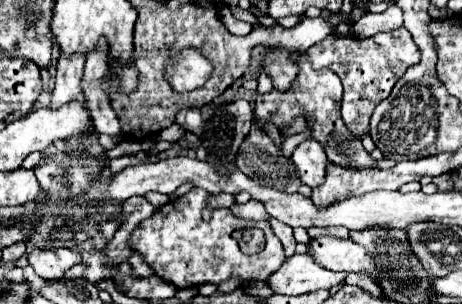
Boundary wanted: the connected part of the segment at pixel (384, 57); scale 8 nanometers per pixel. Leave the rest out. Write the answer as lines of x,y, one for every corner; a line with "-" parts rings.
401,26
391,32
381,32
371,38
343,38
333,36
315,44
307,50
315,68
331,68
343,82
343,104
341,116
345,126
355,138
369,134
369,118
375,106
385,100
395,86
395,82
405,74
405,70
419,60
417,46
413,44
409,32

